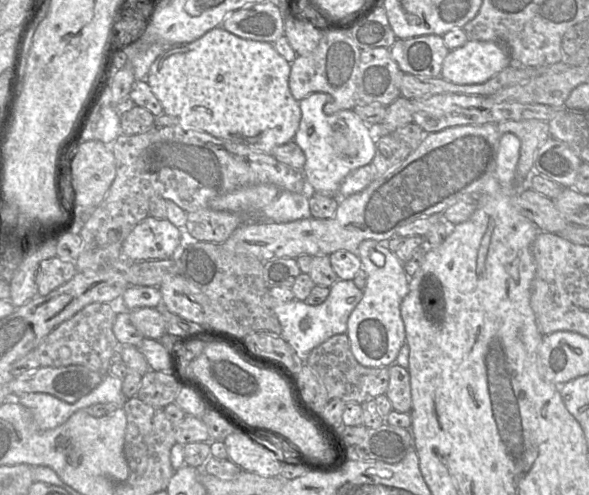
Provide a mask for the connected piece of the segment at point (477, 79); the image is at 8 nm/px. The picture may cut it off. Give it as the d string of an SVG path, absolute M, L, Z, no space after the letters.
M470 41L450 50L445 57L441 78L458 85L482 84L511 65L502 46L488 41Z

